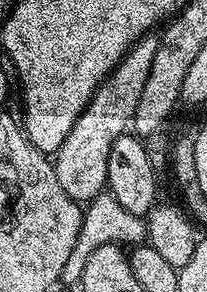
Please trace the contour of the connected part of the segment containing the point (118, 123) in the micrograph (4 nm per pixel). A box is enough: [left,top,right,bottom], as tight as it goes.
[53,34,158,202]

